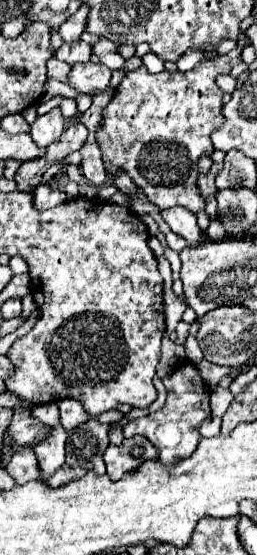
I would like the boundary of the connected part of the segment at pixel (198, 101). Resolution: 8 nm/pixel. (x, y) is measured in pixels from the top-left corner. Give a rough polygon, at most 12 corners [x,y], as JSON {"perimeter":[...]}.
{"perimeter":[[241,47],[187,73],[129,71],[103,109],[107,173],[207,229],[197,161],[215,151]]}

